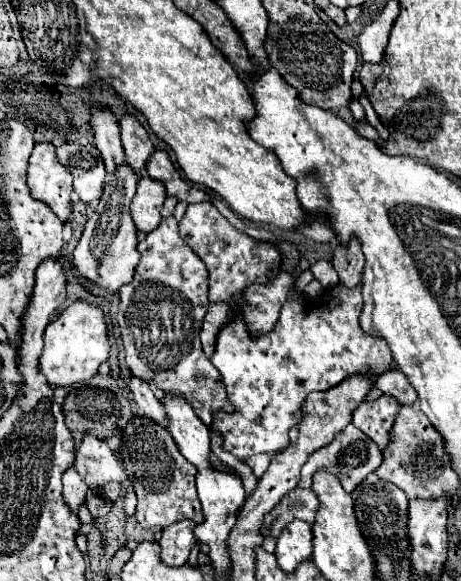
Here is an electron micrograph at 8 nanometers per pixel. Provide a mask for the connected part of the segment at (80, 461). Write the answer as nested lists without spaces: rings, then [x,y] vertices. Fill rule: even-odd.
[[[91,434],[83,436],[75,456],[75,470],[91,488],[99,488],[109,482],[119,482],[125,488],[131,486],[121,460],[109,450],[105,440],[93,438]]]

